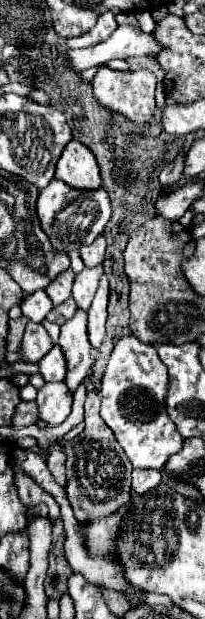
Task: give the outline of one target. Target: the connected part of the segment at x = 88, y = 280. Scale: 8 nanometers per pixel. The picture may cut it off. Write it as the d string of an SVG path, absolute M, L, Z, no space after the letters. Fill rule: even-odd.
M98 265L98 269L84 269L80 275L76 275L72 299L76 301L76 307L82 311L88 311L90 301L94 297L94 289L98 289L98 277L104 273L104 267Z

